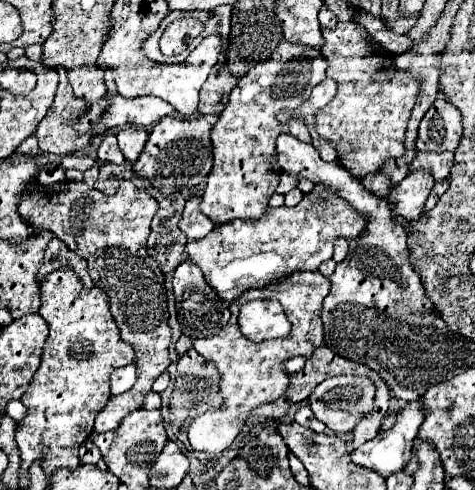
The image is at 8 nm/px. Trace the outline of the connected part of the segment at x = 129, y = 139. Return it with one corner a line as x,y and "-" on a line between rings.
128,127
128,129
120,131
116,137
118,137
120,151
124,153
126,161
130,161
130,163
134,163
138,159
138,155
142,153
142,149
148,141
148,133
138,127

